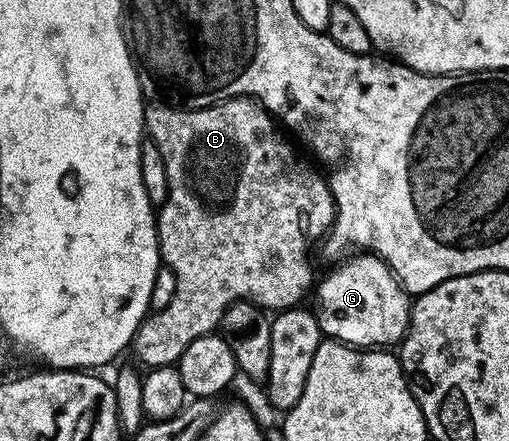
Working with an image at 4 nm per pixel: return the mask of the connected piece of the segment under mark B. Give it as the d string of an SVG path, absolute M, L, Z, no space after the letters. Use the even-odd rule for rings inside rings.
M237 98L235 100L221 100L218 104L211 104L208 108L173 108L159 102L144 109L144 126L151 143L162 150L162 162L166 162L166 182L168 183L168 197L164 204L159 205L156 218L156 237L160 243L160 258L163 267L169 268L174 274L174 298L170 298L170 306L160 312L152 312L145 316L132 339L131 351L136 351L138 359L148 368L161 368L167 364L175 365L180 356L194 342L194 338L202 338L215 333L220 326L220 319L226 309L239 300L248 300L257 308L265 310L283 310L294 308L308 292L312 284L312 260L308 255L312 252L315 240L323 241L329 235L332 221L336 218L336 203L328 185L325 173L311 159L303 160L292 149L293 141L284 140L285 133L278 127L272 113L266 111L263 104L252 98Z

